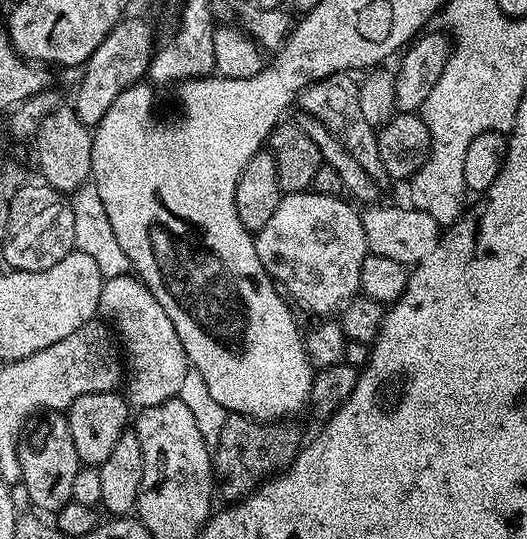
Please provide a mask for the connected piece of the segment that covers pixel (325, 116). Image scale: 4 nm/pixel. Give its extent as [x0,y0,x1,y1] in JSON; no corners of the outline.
[298,74,389,185]

